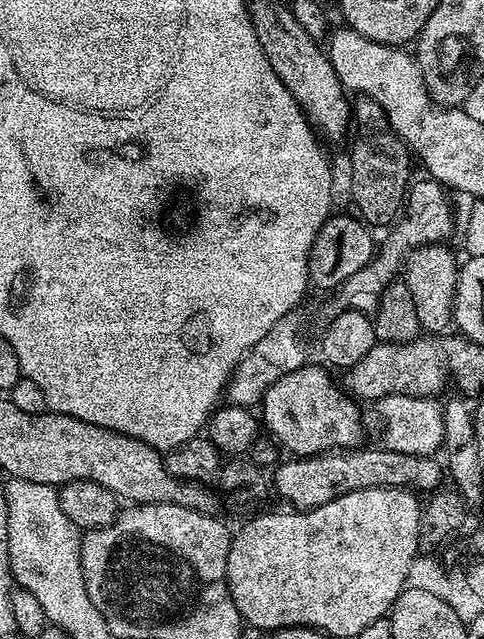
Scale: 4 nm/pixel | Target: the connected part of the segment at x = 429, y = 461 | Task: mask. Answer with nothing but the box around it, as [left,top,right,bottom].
[271,445,445,510]

